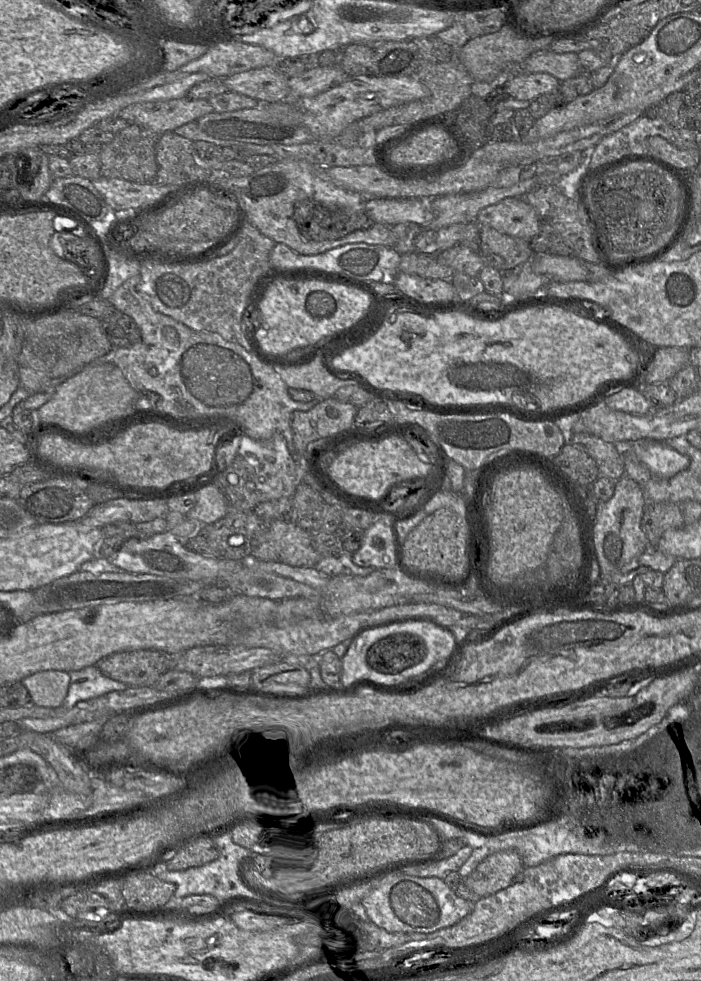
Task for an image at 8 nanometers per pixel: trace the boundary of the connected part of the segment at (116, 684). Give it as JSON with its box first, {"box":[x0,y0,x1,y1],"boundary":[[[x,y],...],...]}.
{"box":[61,666,129,711],"boundary":[[[89,666],[69,673],[70,685],[61,705],[64,710],[69,711],[81,702],[129,688],[129,685],[105,676],[97,666]]]}

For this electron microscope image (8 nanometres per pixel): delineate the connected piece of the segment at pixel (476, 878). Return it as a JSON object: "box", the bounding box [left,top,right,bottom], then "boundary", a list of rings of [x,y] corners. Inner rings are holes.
{"box":[463,852,523,899],"boundary":[[[497,852],[479,863],[463,881],[480,899],[510,886],[519,872],[523,872],[523,862],[516,852]]]}

